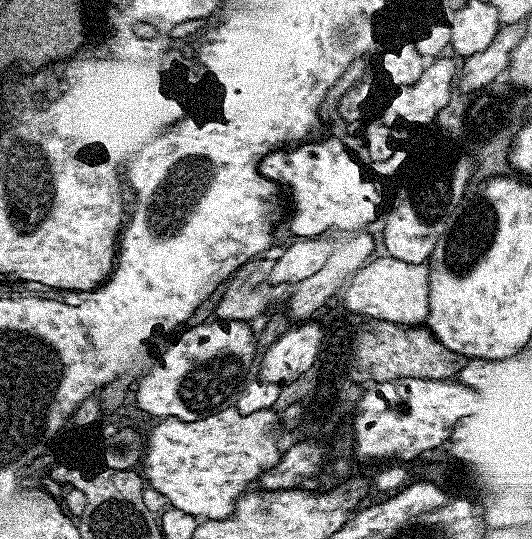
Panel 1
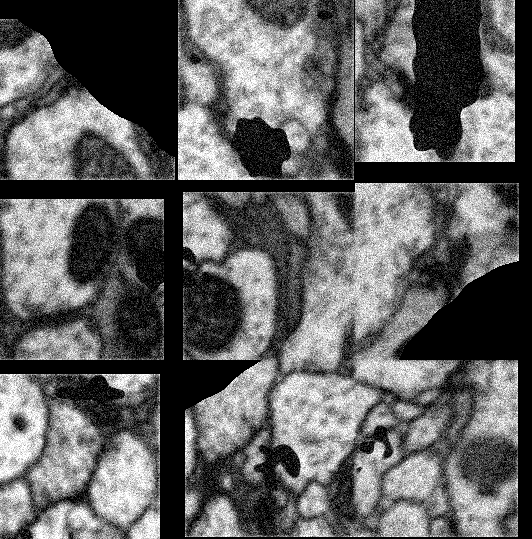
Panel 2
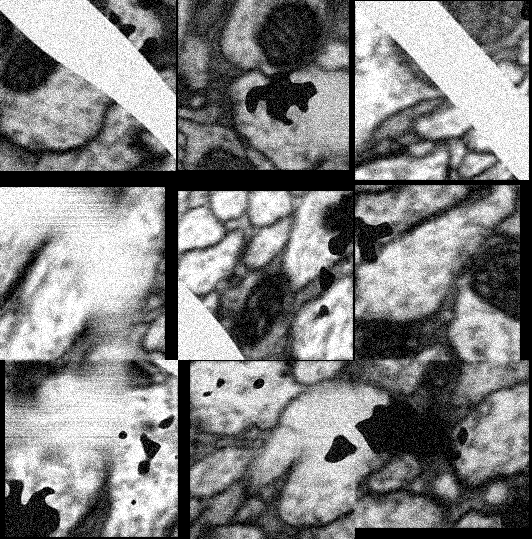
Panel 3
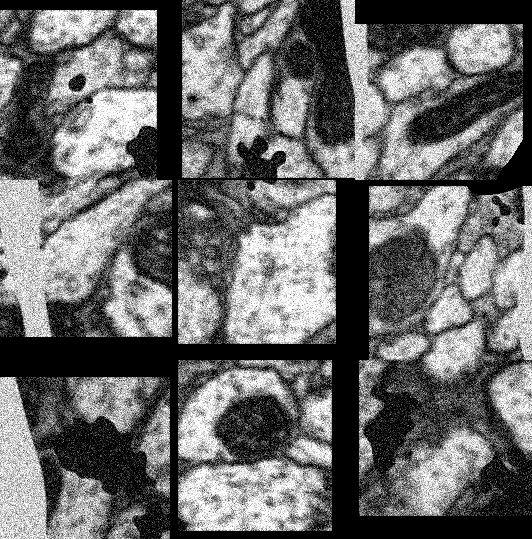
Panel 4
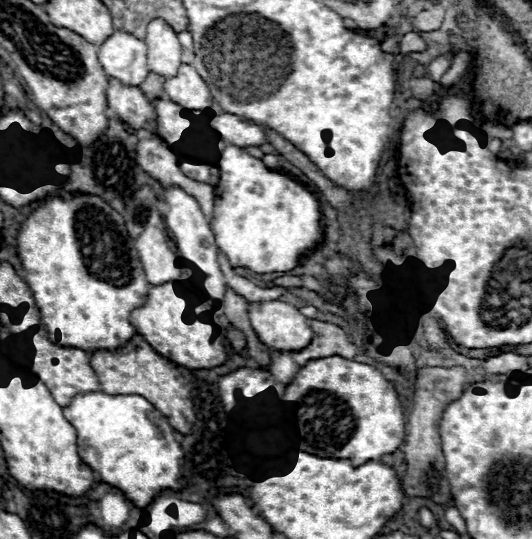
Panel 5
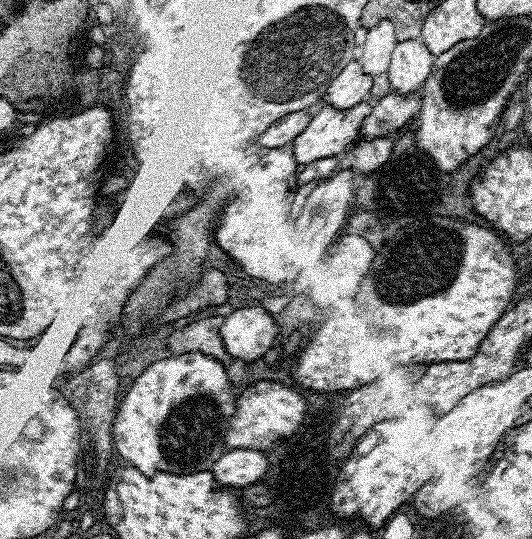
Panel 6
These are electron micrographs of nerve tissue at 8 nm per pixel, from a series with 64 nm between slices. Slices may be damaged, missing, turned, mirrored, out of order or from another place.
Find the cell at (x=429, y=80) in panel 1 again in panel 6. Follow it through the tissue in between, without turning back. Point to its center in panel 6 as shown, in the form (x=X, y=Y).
(x=326, y=133)

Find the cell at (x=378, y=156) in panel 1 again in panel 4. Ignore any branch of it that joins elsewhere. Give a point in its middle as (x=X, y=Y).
(x=249, y=25)

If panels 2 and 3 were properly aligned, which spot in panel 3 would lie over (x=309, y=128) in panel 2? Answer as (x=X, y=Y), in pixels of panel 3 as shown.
(x=33, y=448)

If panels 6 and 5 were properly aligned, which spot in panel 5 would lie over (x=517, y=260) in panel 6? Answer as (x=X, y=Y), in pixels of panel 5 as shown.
(x=26, y=234)

